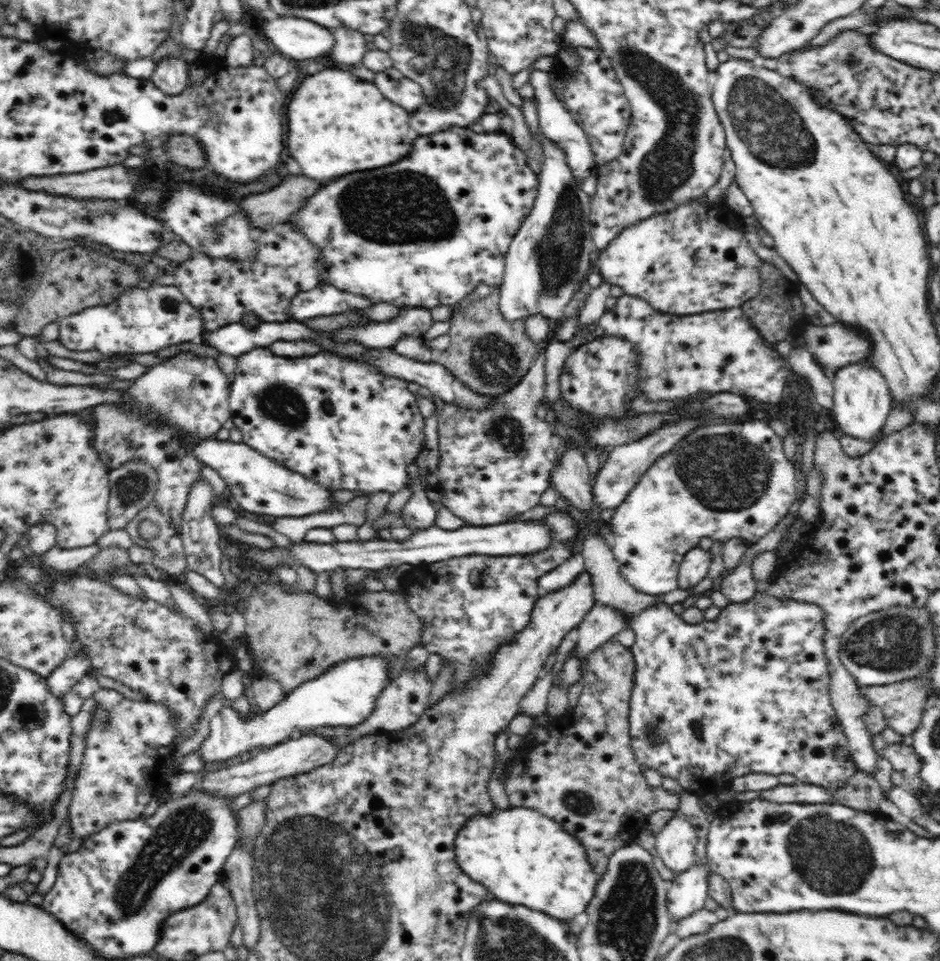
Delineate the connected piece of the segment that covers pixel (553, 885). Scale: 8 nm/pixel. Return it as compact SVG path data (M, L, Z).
M512 807L507 810L496 809L488 816L477 815L462 826L454 840L456 863L472 881L482 884L491 897L510 904L530 906L532 910L542 910L558 920L572 920L586 910L594 898L600 876L594 873L588 863L588 853L584 845L564 830L558 822L543 816L537 811Z

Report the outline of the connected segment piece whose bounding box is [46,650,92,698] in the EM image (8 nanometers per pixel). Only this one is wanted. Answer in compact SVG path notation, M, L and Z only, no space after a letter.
M83 650L73 652L73 655L65 658L50 676L46 676L46 683L54 691L56 698L60 698L91 670L92 661L88 653Z

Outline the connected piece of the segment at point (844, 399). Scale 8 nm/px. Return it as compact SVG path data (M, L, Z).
M867 359L848 364L834 372L833 389L832 414L840 430L864 442L874 442L894 406L888 383L880 371L868 363Z

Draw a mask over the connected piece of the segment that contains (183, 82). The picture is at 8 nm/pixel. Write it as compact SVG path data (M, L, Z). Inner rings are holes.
M166 57L156 63L156 69L151 74L151 81L168 96L178 96L184 92L189 83L188 71L190 64L183 58Z

